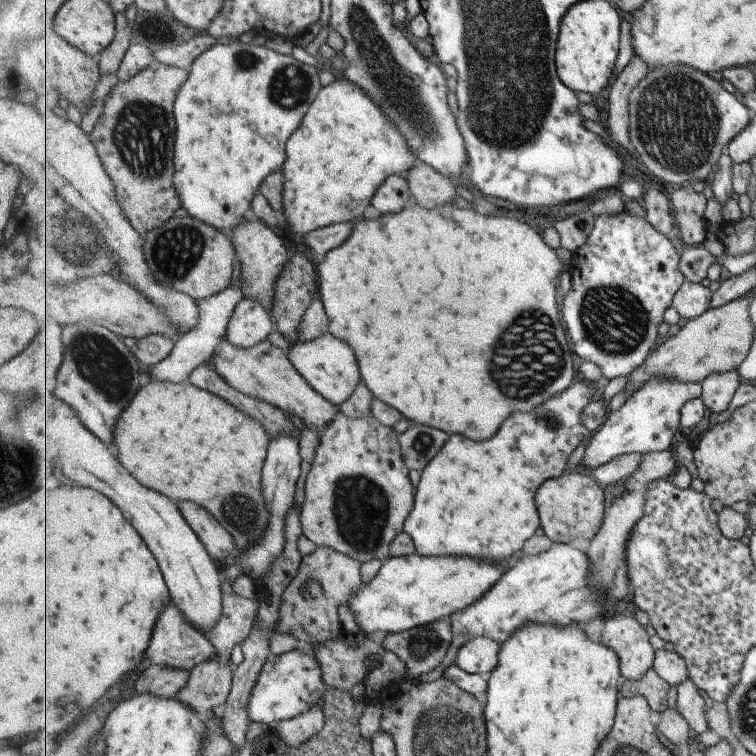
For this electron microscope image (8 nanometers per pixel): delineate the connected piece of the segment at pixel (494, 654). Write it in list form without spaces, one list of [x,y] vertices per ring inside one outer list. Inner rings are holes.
[[[477,636],[459,649],[456,663],[469,674],[488,677],[499,666],[501,650],[500,644],[491,637]]]

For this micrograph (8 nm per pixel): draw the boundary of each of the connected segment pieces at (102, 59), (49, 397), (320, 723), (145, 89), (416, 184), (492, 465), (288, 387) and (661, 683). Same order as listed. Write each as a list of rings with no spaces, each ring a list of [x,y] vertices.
[[[124,12],[116,13],[117,36],[113,44],[98,57],[103,76],[118,74],[121,63],[132,43],[132,23],[127,21]]]
[[[36,390],[34,396],[28,401],[28,406],[25,406],[21,412],[17,412],[17,418],[14,421],[16,428],[19,428],[19,432],[21,432],[21,438],[29,446],[33,446],[35,458],[41,458],[41,462],[49,462],[49,458],[51,458],[52,474],[61,480],[63,485],[94,488],[103,492],[111,500],[115,500],[115,504],[119,504],[119,508],[123,508],[123,512],[127,512],[127,518],[131,520],[131,524],[134,524],[135,528],[142,533],[143,540],[146,540],[151,552],[158,558],[163,576],[166,578],[167,586],[170,589],[173,604],[185,614],[185,618],[191,624],[194,624],[197,630],[213,632],[219,626],[219,620],[222,619],[219,568],[217,568],[215,560],[211,558],[210,552],[207,552],[207,547],[203,544],[201,537],[186,521],[178,503],[173,502],[171,497],[165,496],[162,492],[145,488],[119,462],[119,457],[116,455],[114,448],[95,436],[95,433],[91,432],[86,424],[83,424],[78,412],[75,412],[75,409],[71,408],[67,402],[55,395],[53,390]]]
[[[315,706],[292,719],[275,724],[281,740],[294,749],[301,748],[317,736],[326,725],[326,714],[321,706]]]
[[[154,60],[141,74],[129,80],[118,81],[106,96],[103,114],[90,134],[91,140],[98,148],[99,156],[103,156],[103,164],[107,164],[106,171],[118,190],[118,200],[123,212],[127,214],[134,228],[144,236],[148,231],[154,231],[173,219],[173,214],[182,207],[178,189],[173,184],[173,148],[176,145],[177,131],[174,108],[179,91],[189,78],[190,71]]]
[[[418,160],[405,177],[409,182],[412,201],[425,208],[445,208],[459,196],[456,182],[422,160]]]
[[[576,381],[569,388],[533,414],[517,412],[503,424],[495,438],[475,442],[467,436],[455,434],[439,456],[429,463],[421,474],[416,488],[415,508],[407,518],[405,532],[415,540],[417,554],[421,556],[477,556],[495,564],[513,563],[521,555],[525,542],[539,530],[542,520],[537,507],[537,492],[547,480],[565,473],[565,466],[573,450],[586,440],[587,444],[595,432],[587,430],[581,422],[583,408],[599,398],[599,391],[592,382]]]
[[[225,337],[218,344],[210,364],[216,367],[216,371],[225,377],[231,386],[251,398],[257,398],[261,402],[269,402],[271,406],[280,408],[290,416],[301,418],[305,428],[319,430],[322,434],[339,416],[339,407],[327,400],[326,397],[321,396],[299,374],[291,362],[289,352],[281,350],[279,346],[275,346],[269,340],[265,340],[253,348],[237,348]]]
[[[651,668],[641,680],[624,680],[620,694],[625,698],[635,695],[646,696],[650,701],[651,708],[660,714],[669,710],[669,702],[667,702],[669,688],[671,688],[669,682],[661,678],[654,668]]]

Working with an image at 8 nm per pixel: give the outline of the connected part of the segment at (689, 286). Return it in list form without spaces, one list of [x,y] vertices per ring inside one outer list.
[[[686,280],[675,295],[673,308],[687,320],[703,316],[713,304],[714,293],[709,290],[707,283],[694,283]]]

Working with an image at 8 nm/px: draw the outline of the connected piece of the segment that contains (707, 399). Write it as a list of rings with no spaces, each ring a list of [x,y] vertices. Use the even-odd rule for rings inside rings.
[[[737,370],[725,373],[714,373],[703,382],[703,402],[711,413],[722,415],[729,410],[738,387],[743,383]]]

